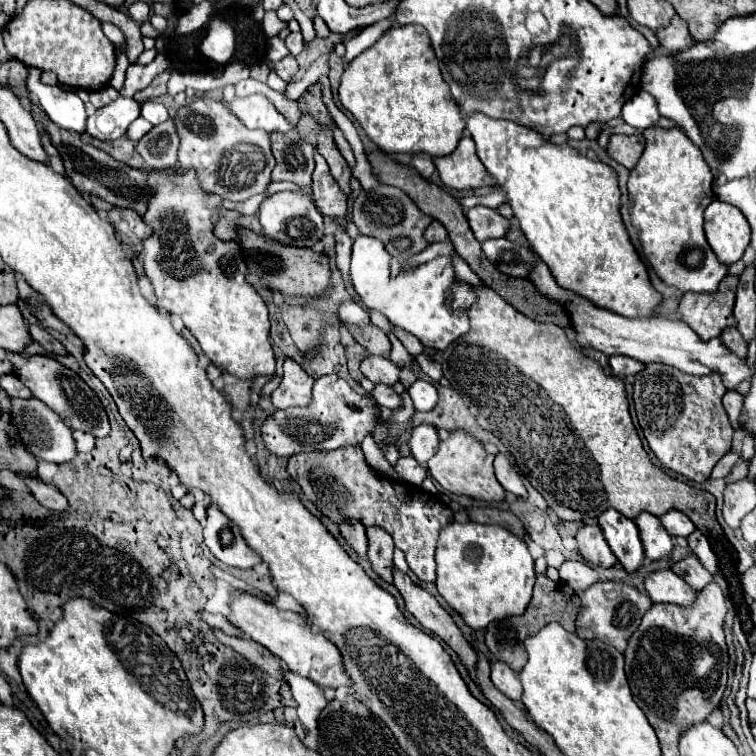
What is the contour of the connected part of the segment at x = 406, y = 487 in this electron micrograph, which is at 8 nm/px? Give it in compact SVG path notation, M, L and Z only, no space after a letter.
M361 447L297 453L289 459L287 471L301 485L303 493L331 521L339 523L343 519L355 517L365 527L383 527L391 533L395 547L405 553L409 569L421 581L435 581L433 553L437 547L439 529L453 521L453 511L445 507L435 495L427 493L421 487L415 487L413 483L395 483L379 477L379 473L367 465Z

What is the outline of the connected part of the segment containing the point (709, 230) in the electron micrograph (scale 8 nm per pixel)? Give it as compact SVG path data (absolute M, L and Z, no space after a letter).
M715 199L705 209L705 235L717 259L723 265L733 265L751 241L751 227L737 207Z

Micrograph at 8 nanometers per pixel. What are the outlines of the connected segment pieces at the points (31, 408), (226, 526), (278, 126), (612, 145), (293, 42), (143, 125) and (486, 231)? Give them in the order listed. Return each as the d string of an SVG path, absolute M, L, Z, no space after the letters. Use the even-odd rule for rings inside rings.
M29 397L29 399L11 399L11 425L17 427L19 437L29 453L33 453L37 459L51 461L51 463L67 463L75 457L75 441L71 437L71 429L63 423L63 419L53 413L43 401Z
M215 505L207 507L205 545L221 563L237 569L251 569L261 563L261 559L243 541L239 529L235 529L235 525L215 509Z
M249 95L243 99L233 99L229 109L249 127L249 129L263 129L267 133L289 133L295 129L287 121L283 113L275 109L275 105L263 95Z
M611 135L609 145L607 145L609 157L627 169L635 167L635 163L643 155L643 151L645 151L645 139L641 135L637 135L637 137L633 137L633 135L629 135L629 137Z
M289 33L289 37L285 39L285 43L287 43L287 49L291 51L291 55L299 55L305 49L301 33Z
M139 117L139 119L135 119L131 125L129 125L129 129L127 129L127 135L129 135L129 139L135 139L135 141L139 141L149 129L151 129L153 125L149 123L149 121L145 121L143 117Z
M473 207L467 211L467 221L477 241L499 239L511 231L511 223L491 207Z

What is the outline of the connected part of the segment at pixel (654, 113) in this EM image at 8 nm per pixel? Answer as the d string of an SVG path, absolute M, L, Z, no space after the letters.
M639 91L637 95L633 95L627 101L627 105L623 105L621 117L625 119L627 125L631 125L631 127L635 127L639 131L645 131L645 129L657 125L657 121L661 119L655 97L651 97L645 91Z

